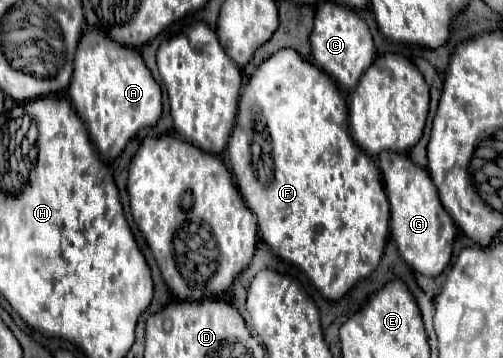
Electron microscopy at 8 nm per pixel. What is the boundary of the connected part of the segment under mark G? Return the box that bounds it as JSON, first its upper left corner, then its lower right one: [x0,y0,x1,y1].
[378,151,456,277]

